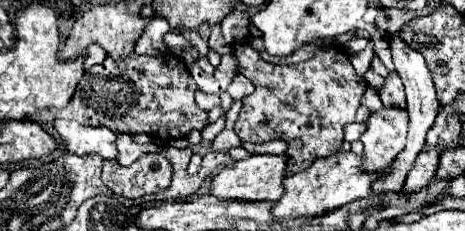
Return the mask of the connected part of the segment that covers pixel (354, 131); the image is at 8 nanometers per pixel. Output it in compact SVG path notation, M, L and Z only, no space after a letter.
M353 122L350 124L347 124L344 127L344 140L350 141L356 141L360 139L360 135L364 133L366 130L366 124L363 123L358 123L358 122Z

